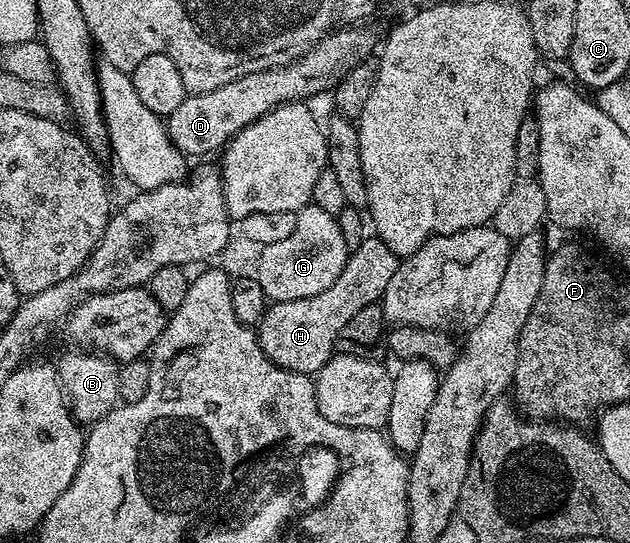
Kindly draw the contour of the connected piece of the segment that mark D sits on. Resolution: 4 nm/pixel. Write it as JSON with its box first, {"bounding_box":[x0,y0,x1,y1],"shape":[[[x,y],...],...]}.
{"bounding_box":[166,25,373,157],"shape":[[[348,25],[345,31],[333,30],[301,59],[285,67],[275,67],[262,73],[246,73],[246,77],[238,77],[238,81],[230,81],[230,85],[210,89],[210,93],[189,94],[182,105],[178,105],[178,109],[166,117],[170,141],[186,157],[212,157],[208,155],[214,154],[216,150],[217,154],[227,147],[239,131],[258,121],[258,117],[272,108],[281,107],[283,103],[308,101],[311,95],[320,95],[323,91],[331,92],[351,67],[357,67],[373,54],[372,35],[360,27],[363,26]]]}

